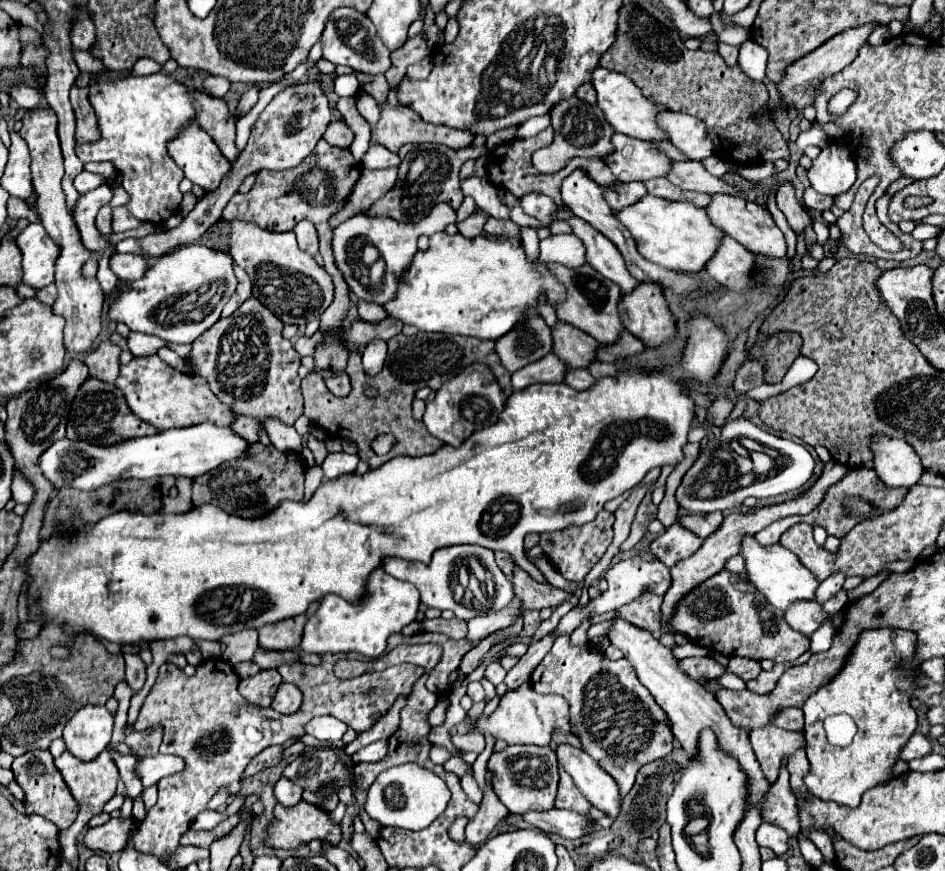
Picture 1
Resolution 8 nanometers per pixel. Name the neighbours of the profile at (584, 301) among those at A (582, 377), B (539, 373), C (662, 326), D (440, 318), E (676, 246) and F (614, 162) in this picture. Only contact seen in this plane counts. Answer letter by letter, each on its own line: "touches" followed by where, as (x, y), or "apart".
A: apart
B: apart
C: touches (619, 313)
D: touches (560, 282)
E: apart
F: apart

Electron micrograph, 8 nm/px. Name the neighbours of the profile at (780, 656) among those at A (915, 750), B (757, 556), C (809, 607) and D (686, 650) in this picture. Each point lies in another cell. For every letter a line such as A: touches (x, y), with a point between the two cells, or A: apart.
A: apart
B: touches (763, 594)
C: touches (794, 628)
D: touches (701, 646)

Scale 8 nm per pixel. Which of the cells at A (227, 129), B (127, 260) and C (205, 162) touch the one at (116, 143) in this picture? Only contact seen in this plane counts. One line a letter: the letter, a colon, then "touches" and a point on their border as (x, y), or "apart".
A: touches (194, 104)
B: apart
C: touches (171, 156)

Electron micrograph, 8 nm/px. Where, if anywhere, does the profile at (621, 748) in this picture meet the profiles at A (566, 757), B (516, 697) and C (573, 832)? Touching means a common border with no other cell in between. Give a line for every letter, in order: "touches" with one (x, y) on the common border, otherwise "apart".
A: touches (605, 771)
B: touches (560, 696)
C: apart

